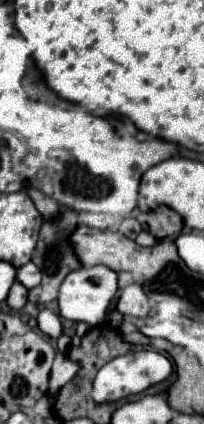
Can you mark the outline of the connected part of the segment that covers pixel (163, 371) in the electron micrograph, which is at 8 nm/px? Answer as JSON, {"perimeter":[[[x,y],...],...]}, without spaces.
{"perimeter":[[[136,351],[136,353],[128,353],[128,355],[122,355],[122,357],[112,359],[112,363],[106,363],[98,371],[98,375],[94,379],[92,397],[94,397],[96,403],[118,401],[122,397],[128,397],[128,395],[136,395],[136,393],[146,391],[150,385],[160,383],[166,377],[170,377],[170,373],[172,373],[172,363],[164,355],[160,355],[156,351]]]}

